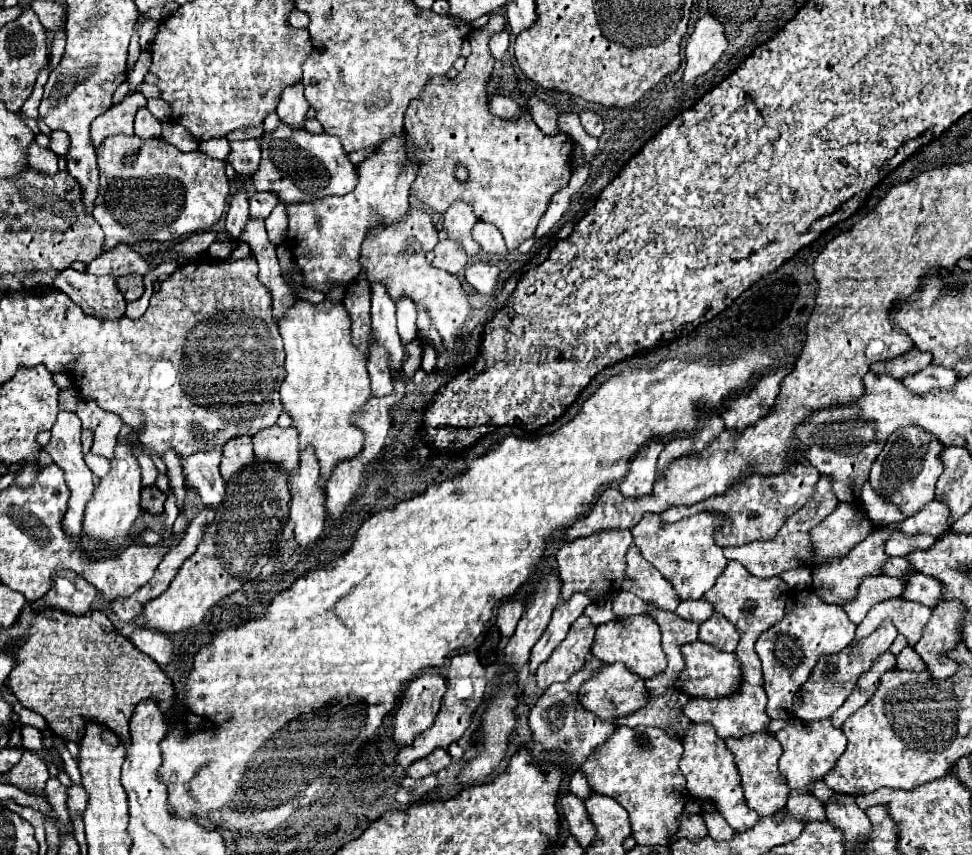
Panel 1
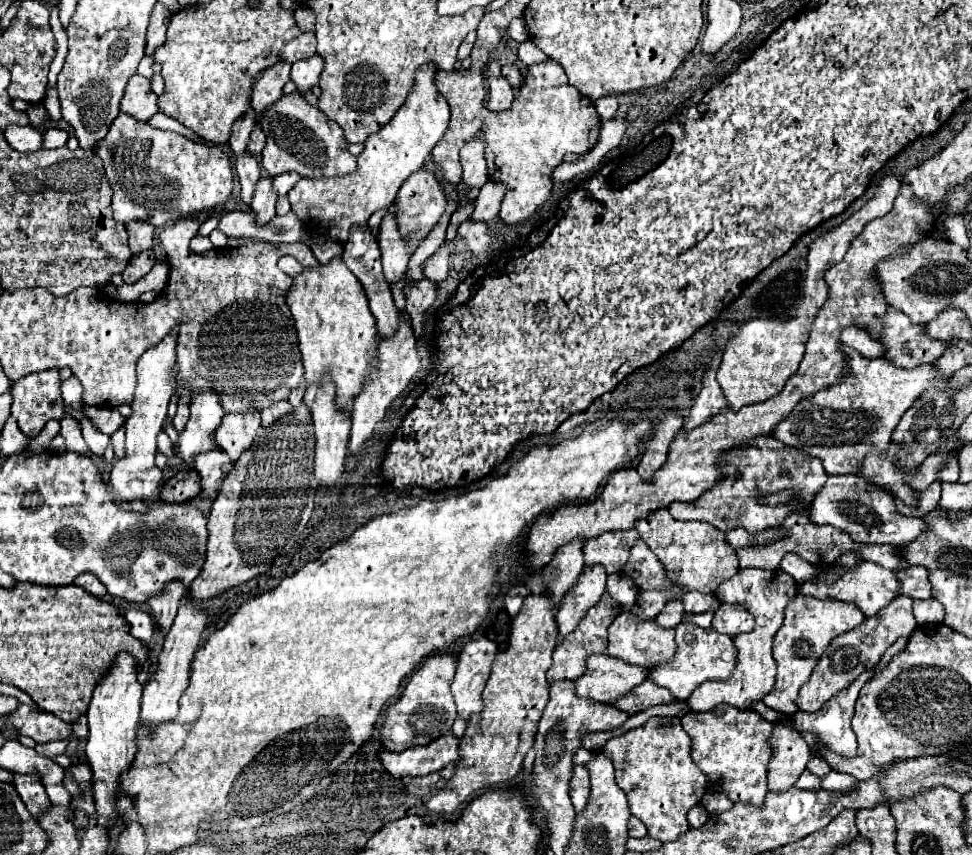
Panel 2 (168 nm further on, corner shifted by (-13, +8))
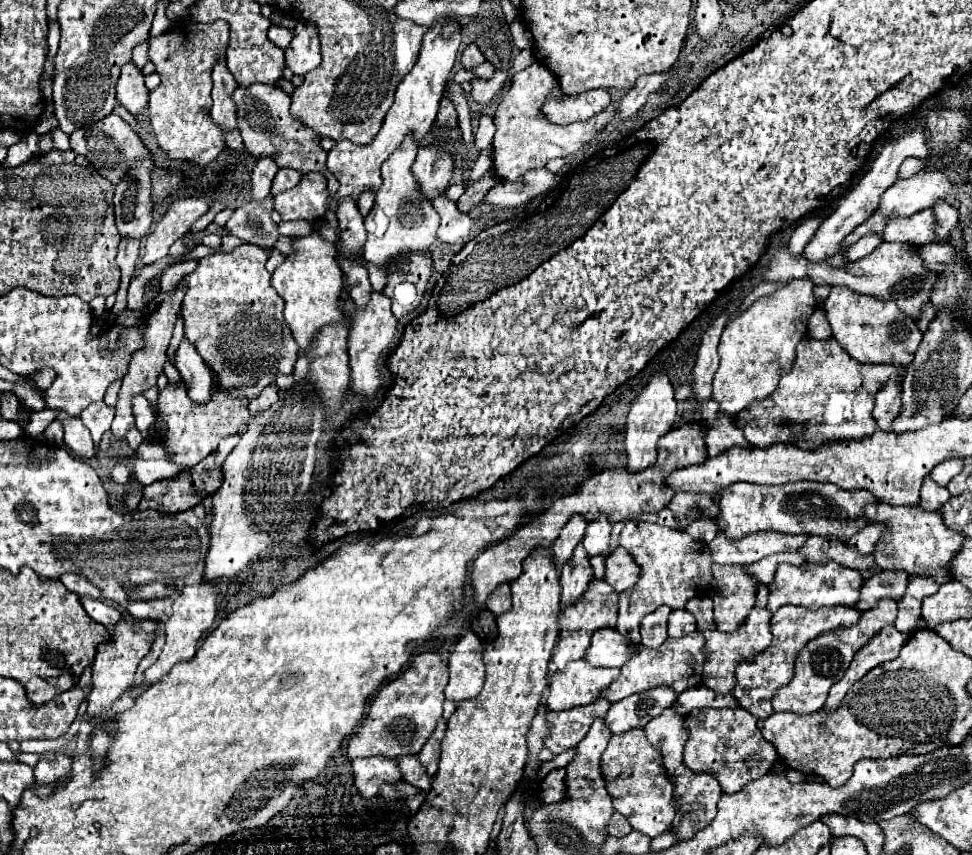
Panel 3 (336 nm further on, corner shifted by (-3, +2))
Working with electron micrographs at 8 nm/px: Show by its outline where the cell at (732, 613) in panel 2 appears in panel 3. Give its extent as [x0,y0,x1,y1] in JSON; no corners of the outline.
[707,566,757,632]

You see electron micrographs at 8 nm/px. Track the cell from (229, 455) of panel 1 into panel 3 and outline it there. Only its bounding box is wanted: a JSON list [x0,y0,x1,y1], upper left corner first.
[157,384,249,468]

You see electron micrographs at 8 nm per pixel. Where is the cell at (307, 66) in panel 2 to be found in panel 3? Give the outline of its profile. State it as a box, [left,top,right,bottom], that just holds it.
[285,22,321,76]

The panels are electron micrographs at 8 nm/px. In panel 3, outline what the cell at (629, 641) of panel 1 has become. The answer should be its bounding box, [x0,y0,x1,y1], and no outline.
[585,628,641,668]

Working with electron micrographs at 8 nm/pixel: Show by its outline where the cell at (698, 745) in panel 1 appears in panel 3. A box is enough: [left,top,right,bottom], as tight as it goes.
[683,708,779,794]

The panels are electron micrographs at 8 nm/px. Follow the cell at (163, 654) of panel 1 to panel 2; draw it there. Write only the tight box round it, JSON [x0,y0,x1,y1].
[119,608,155,640]

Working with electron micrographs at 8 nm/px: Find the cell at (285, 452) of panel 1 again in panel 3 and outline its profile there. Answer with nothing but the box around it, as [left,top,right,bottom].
[249,384,279,416]

